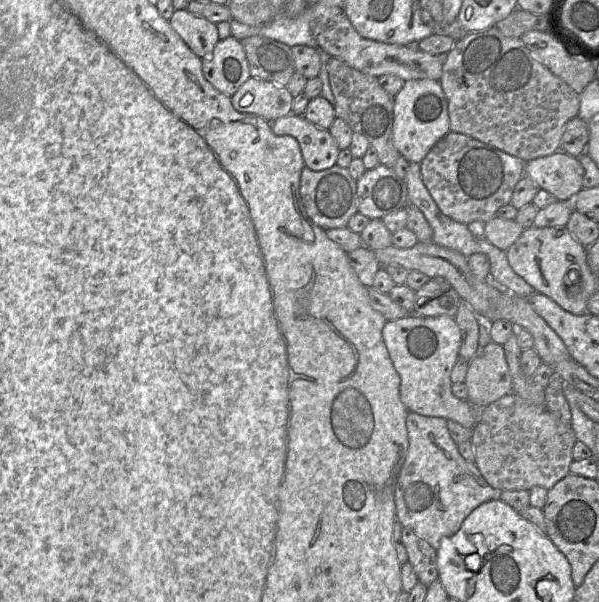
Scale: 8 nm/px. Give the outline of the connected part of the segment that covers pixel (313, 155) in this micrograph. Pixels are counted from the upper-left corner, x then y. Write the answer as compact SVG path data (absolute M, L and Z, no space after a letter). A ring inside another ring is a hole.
M292 113L269 123L275 135L289 135L298 141L305 166L310 170L322 171L337 163L340 149L328 129L319 128L306 120L304 116L296 116Z

